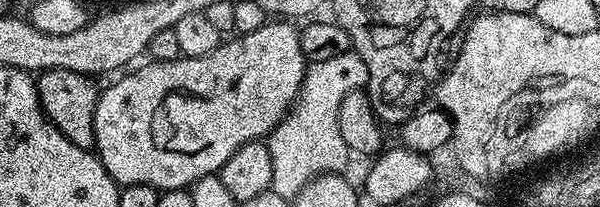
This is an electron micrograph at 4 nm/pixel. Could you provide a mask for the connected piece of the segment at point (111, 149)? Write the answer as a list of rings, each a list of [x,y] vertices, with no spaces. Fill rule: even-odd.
[[[283,19],[268,20],[257,31],[249,31],[232,36],[228,43],[221,43],[209,55],[200,57],[178,57],[175,61],[151,61],[140,69],[132,68],[132,73],[124,72],[120,81],[112,83],[108,89],[104,88],[99,94],[99,102],[95,108],[95,148],[99,162],[109,171],[111,178],[119,184],[124,185],[151,185],[153,188],[166,191],[169,189],[187,189],[197,179],[201,179],[210,173],[218,173],[223,164],[245,143],[250,141],[263,141],[271,136],[272,131],[283,122],[287,116],[288,109],[295,104],[295,98],[299,96],[299,89],[303,85],[303,75],[307,72],[308,62],[305,60],[301,47],[299,46],[299,33],[294,29],[294,24]]]

